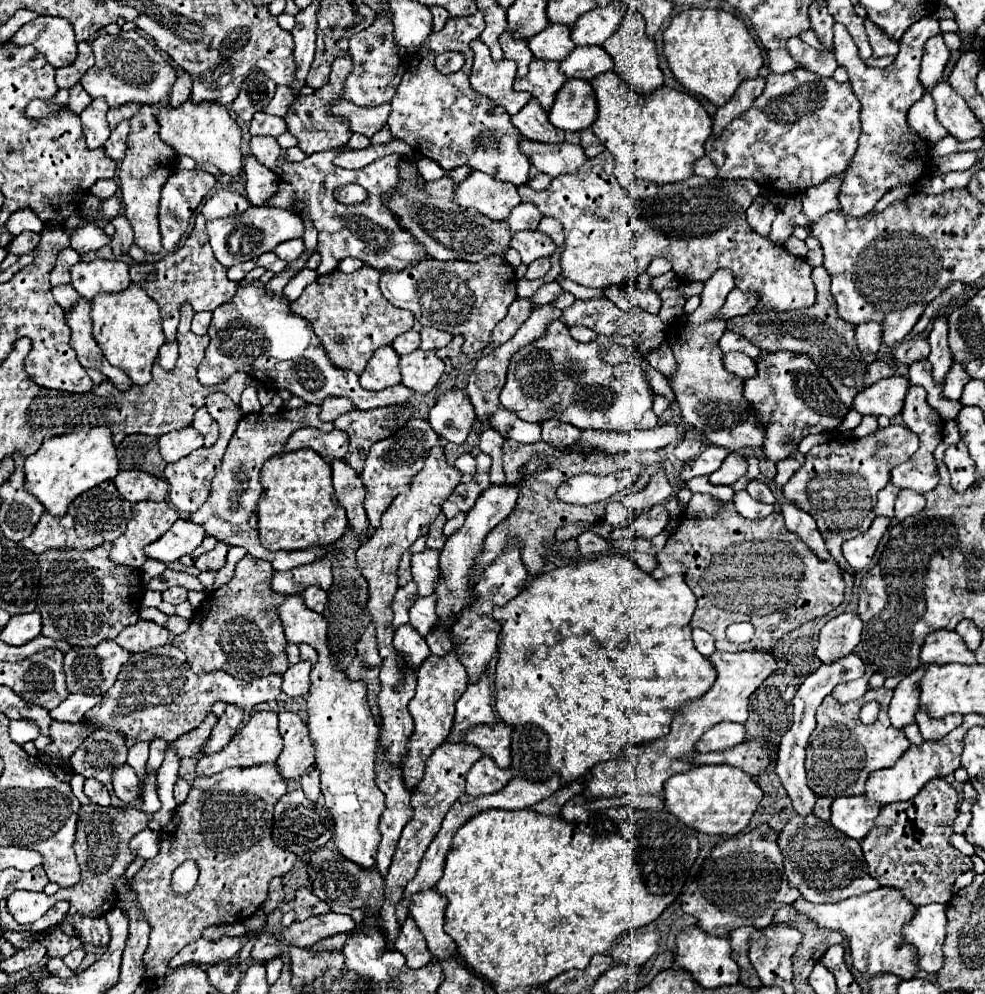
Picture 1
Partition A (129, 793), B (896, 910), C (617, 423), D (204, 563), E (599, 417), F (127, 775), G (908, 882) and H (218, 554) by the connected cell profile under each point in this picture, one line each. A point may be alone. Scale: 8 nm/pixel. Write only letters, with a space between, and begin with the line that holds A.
A F
B
C E
D H
G

